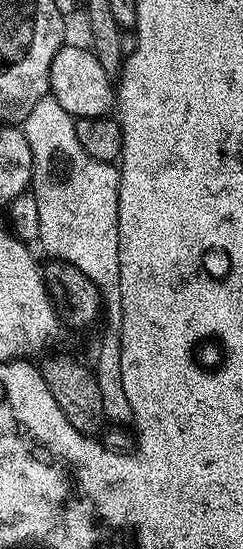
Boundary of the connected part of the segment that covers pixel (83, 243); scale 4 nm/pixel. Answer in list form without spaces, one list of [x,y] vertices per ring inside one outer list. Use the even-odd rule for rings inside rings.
[[[45,97],[30,109],[30,117],[23,119],[23,126],[49,127],[48,139],[54,146],[49,149],[48,155],[44,151],[37,150],[32,161],[31,190],[34,192],[38,203],[38,221],[40,222],[39,246],[44,246],[44,251],[56,261],[71,263],[77,270],[90,277],[94,285],[98,285],[103,302],[112,306],[112,309],[120,306],[120,266],[118,265],[118,191],[120,190],[119,170],[111,163],[103,163],[90,156],[78,145],[76,136],[76,120],[58,101],[51,97]],[[88,211],[96,211],[92,219]]]

